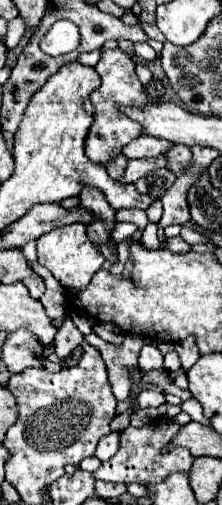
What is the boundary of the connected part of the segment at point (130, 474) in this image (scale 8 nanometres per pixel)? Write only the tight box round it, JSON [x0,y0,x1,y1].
[94,418,194,484]

